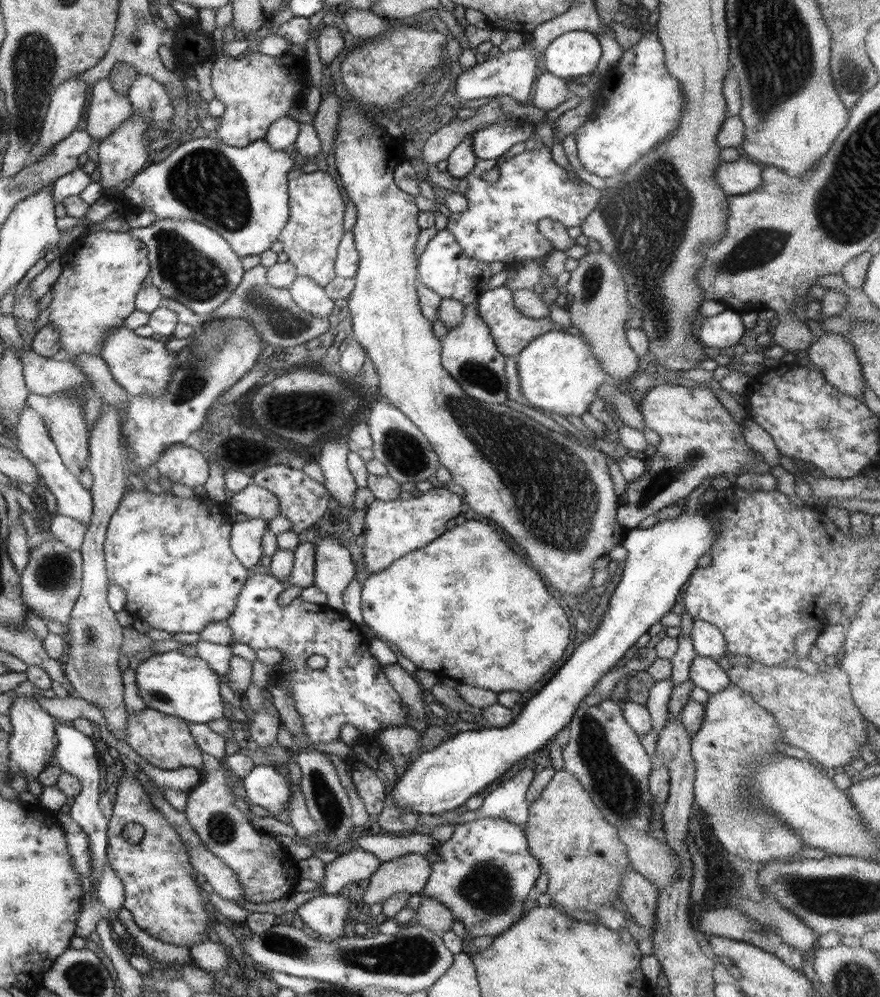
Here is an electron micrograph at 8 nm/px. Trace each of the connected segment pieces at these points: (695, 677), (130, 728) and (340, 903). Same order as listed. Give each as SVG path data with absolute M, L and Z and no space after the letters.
M694 656L691 660L688 678L693 681L693 686L702 688L708 694L721 692L730 680L721 670L718 661L707 656Z
M145 707L140 712L134 712L127 716L125 733L124 739L128 748L151 766L161 770L169 770L172 773L181 767L191 767L205 776L203 763L201 763L201 751L193 742L189 732L189 723L185 720Z
M339 893L315 894L297 910L302 924L323 940L343 938L343 922L349 912L349 900Z

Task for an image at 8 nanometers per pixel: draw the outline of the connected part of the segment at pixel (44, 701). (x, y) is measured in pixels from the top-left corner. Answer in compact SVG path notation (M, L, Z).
M35 695L32 698L35 698L39 708L43 708L49 716L55 719L56 723L66 724L75 720L75 718L86 718L94 726L104 727L105 725L105 719L103 719L101 711L95 705L81 699L81 697L45 698Z

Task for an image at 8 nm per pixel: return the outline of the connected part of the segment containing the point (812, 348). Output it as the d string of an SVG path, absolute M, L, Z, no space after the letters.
M825 332L806 349L812 367L817 368L825 382L855 400L861 399L864 380L853 344L837 333Z

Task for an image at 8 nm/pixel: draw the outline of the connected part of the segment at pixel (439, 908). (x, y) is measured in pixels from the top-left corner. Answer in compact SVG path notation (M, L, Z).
M420 893L419 896L421 898L421 905L419 905L417 914L414 916L419 925L439 936L445 931L450 930L453 924L451 911L439 903L439 901L425 897L423 893Z

